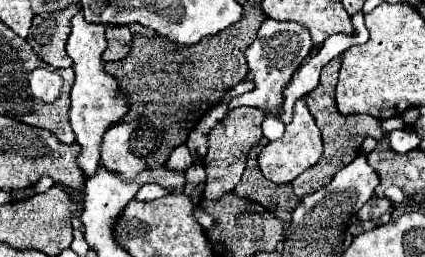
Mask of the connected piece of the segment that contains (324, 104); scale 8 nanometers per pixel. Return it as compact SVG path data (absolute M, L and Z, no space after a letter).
M334 58L330 60L324 68L322 68L322 76L320 76L320 86L310 92L306 96L308 100L308 108L310 112L314 114L314 120L316 120L316 126L320 128L322 132L322 140L324 140L324 152L322 152L322 158L310 166L308 170L304 170L294 182L292 182L292 188L294 188L294 194L302 200L302 196L308 196L308 194L314 194L316 190L320 190L322 186L330 184L330 180L334 178L334 174L338 170L342 170L344 166L348 166L358 154L360 154L360 146L362 146L362 140L364 138L376 138L376 140L382 140L384 132L380 128L380 122L374 118L374 116L366 116L366 114L354 114L354 116L342 116L338 110L336 110L336 100L334 100L334 88L336 88L336 80L338 80L338 68L340 68L340 58Z

